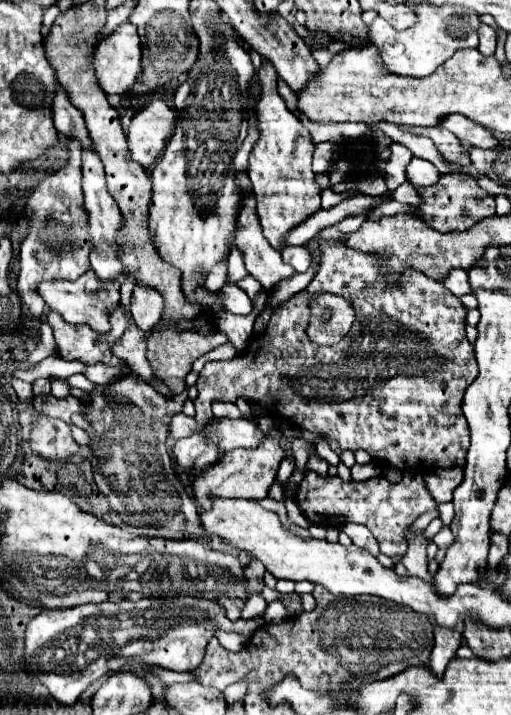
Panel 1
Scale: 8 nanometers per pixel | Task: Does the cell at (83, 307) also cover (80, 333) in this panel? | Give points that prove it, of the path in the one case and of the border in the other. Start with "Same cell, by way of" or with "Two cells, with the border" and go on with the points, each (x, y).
Two cells, with the border (49, 310), (53, 309), (59, 312), (67, 322), (73, 324), (85, 323), (94, 328), (95, 332), (109, 333), (112, 328), (110, 315), (120, 307)

